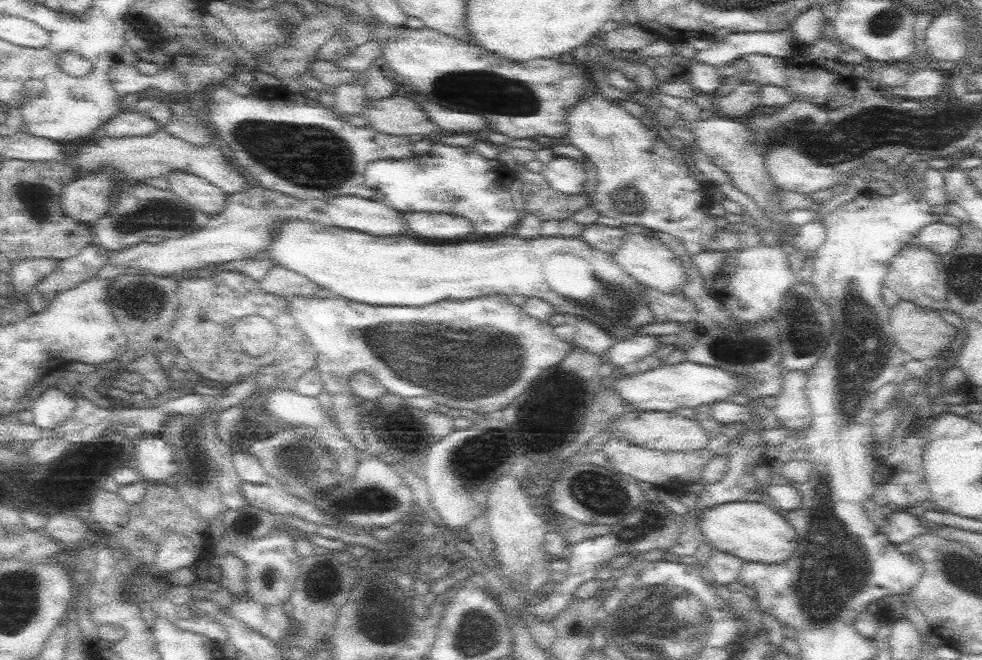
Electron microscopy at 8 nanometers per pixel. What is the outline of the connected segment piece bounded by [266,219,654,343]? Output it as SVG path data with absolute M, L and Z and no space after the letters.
M282 221L274 233L274 241L266 250L276 265L302 274L318 286L329 289L332 294L344 296L351 301L374 304L374 306L420 307L434 302L471 299L501 294L516 300L536 297L548 300L558 306L558 312L568 312L570 316L584 316L600 323L602 328L614 335L616 343L626 340L642 326L654 321L648 300L644 296L644 285L632 278L612 258L612 253L596 250L588 246L578 236L564 238L532 238L524 240L520 236L478 240L478 242L448 242L448 244L428 244L426 240L394 236L380 238L359 230L324 225L321 221Z

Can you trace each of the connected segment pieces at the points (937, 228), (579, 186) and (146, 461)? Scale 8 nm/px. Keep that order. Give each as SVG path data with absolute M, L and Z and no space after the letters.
M938 221L925 226L917 234L915 241L943 257L960 244L960 239L962 232L958 226Z
M556 156L543 166L542 173L554 190L568 195L584 191L586 185L584 162L566 156Z
M146 434L140 439L136 461L142 480L146 478L150 482L162 482L174 476L178 469L174 446L157 434Z

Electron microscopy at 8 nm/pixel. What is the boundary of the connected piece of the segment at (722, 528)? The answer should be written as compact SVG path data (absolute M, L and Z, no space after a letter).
M744 500L714 506L709 510L704 510L703 514L697 518L697 526L703 535L703 543L710 544L714 551L738 556L745 563L764 562L764 564L776 564L776 562L780 563L788 560L796 551L797 543L794 528L782 515L762 502L748 502Z

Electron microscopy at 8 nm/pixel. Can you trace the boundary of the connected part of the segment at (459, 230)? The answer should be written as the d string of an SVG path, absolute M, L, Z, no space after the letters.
M402 213L408 231L422 238L464 238L474 232L474 224L468 218L446 213Z

